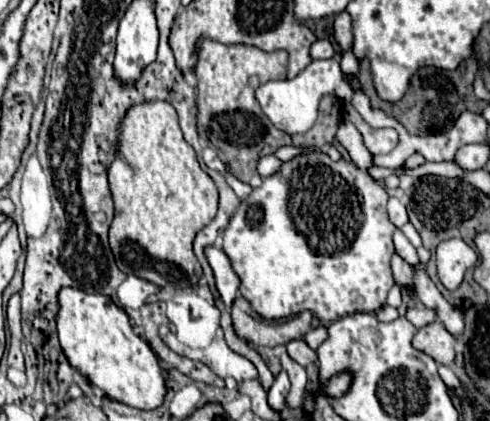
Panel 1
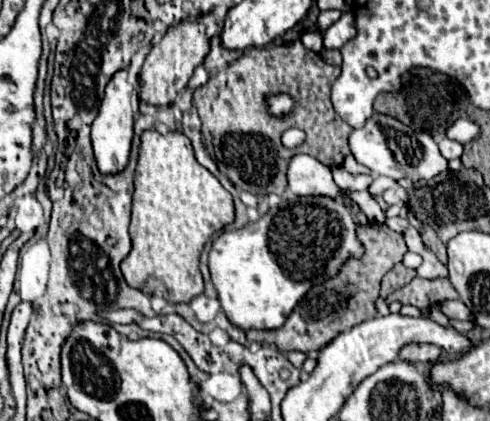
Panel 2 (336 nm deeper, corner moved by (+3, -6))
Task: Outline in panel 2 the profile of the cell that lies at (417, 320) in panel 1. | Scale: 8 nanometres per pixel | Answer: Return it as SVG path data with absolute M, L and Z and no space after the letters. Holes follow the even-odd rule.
M444 301L438 305L440 311L448 317L448 319L458 319L458 321L464 321L464 319L470 319L470 311L468 307L462 303L462 301Z

